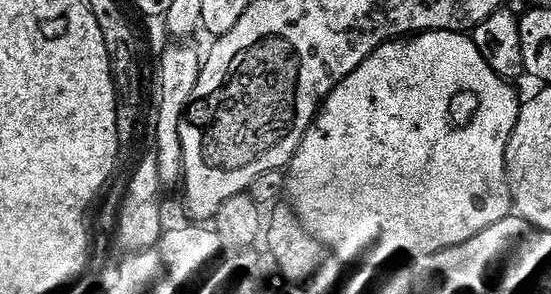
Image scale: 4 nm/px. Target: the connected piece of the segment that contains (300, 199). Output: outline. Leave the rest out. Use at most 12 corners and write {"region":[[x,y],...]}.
{"region":[[467,32],[321,101],[287,204],[342,263],[509,216],[521,98]]}

